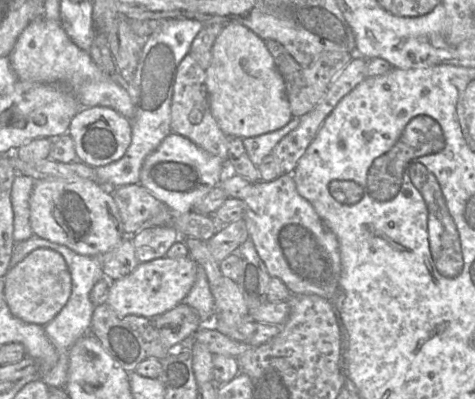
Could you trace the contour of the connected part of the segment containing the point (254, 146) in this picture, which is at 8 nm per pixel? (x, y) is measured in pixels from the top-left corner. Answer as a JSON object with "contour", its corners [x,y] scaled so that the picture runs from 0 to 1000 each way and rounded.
{"contour":[[[615,291],[613,301],[592,323],[539,343],[509,348],[520,386],[537,416],[543,419],[552,401],[573,383],[585,356],[627,318],[634,306],[632,296]]]}

